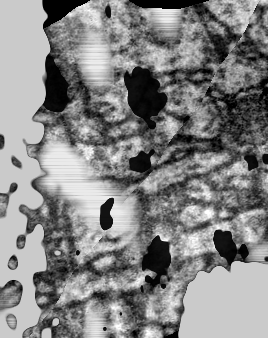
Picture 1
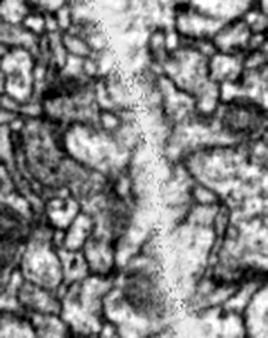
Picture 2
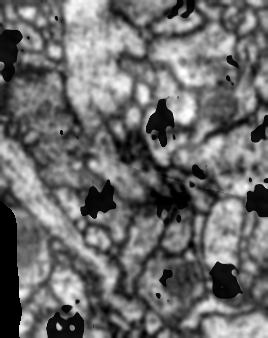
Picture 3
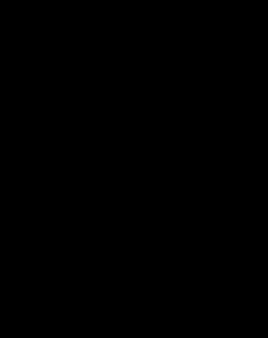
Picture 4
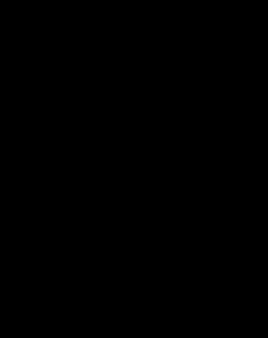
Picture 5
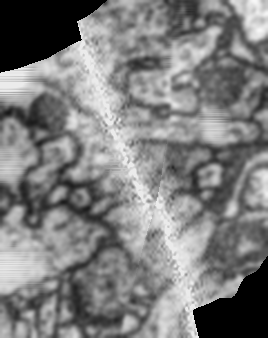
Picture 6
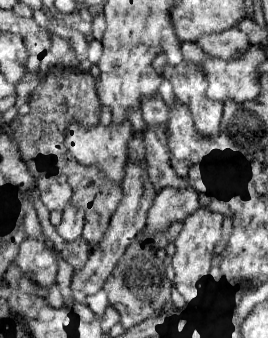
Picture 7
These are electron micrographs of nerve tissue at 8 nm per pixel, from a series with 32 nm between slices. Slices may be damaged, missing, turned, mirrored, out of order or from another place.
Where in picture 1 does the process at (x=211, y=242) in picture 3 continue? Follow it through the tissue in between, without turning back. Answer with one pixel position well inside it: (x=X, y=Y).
(x=231, y=71)

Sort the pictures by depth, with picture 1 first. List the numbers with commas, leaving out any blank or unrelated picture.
1, 2, 7, 6, 3

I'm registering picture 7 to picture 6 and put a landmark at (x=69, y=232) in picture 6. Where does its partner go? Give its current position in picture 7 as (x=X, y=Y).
(x=131, y=91)

